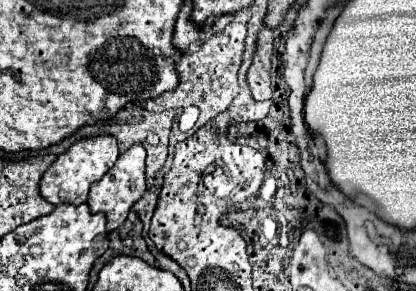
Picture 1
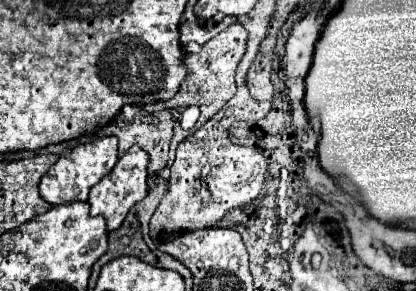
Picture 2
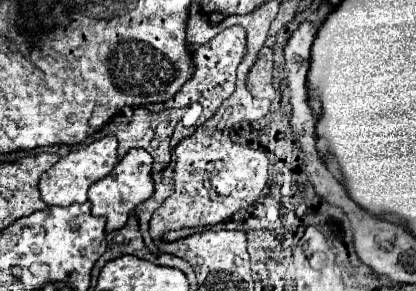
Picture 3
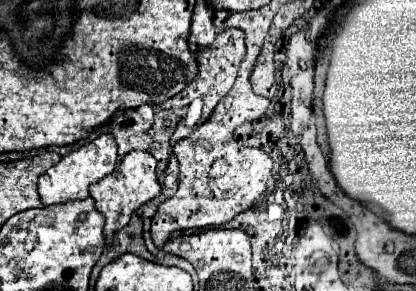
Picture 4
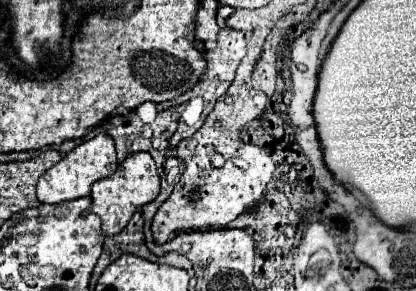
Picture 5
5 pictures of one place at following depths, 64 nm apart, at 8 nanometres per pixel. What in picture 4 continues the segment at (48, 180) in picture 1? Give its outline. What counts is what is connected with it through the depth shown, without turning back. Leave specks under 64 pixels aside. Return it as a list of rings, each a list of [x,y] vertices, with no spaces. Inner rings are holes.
[[[102,134],[94,142],[82,146],[80,150],[74,150],[66,154],[58,164],[48,168],[40,180],[38,180],[38,194],[44,206],[50,204],[66,204],[72,200],[84,200],[88,198],[88,186],[102,180],[104,176],[112,174],[116,168],[116,140],[110,134]]]

